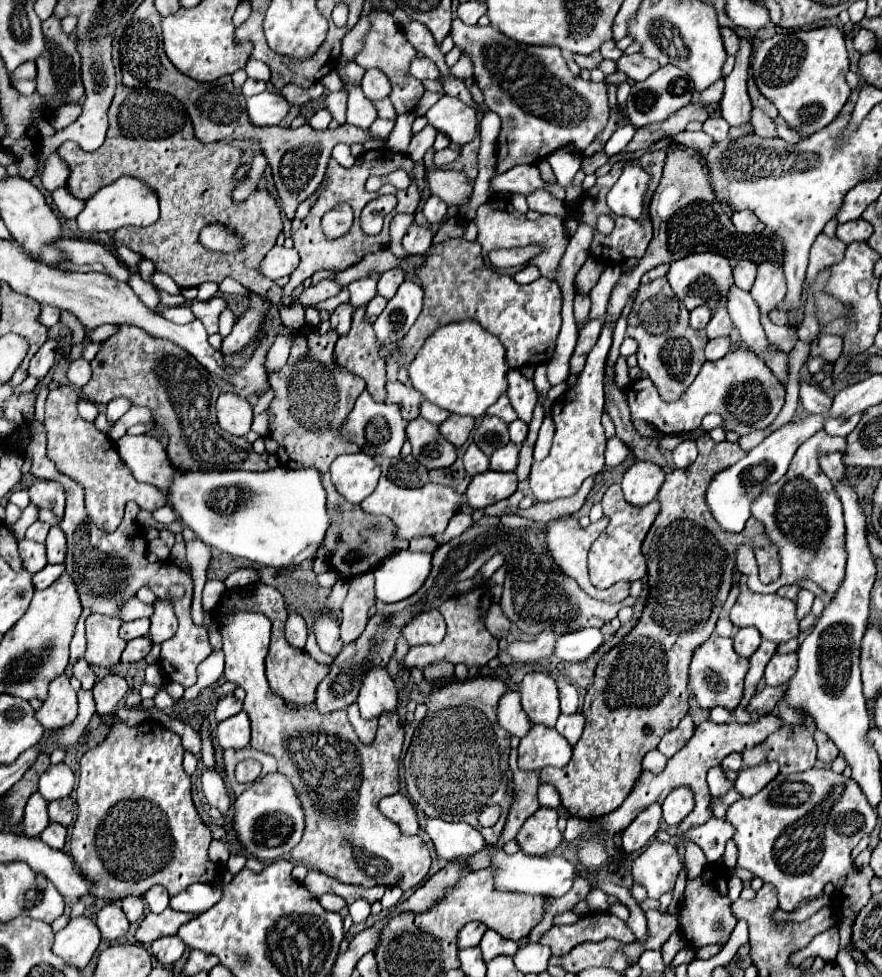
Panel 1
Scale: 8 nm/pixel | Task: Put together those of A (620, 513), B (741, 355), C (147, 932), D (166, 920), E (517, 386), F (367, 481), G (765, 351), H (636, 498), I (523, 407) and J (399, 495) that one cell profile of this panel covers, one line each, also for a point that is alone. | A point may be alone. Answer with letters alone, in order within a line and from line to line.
A
B
C D
E I
F
G
H
J

